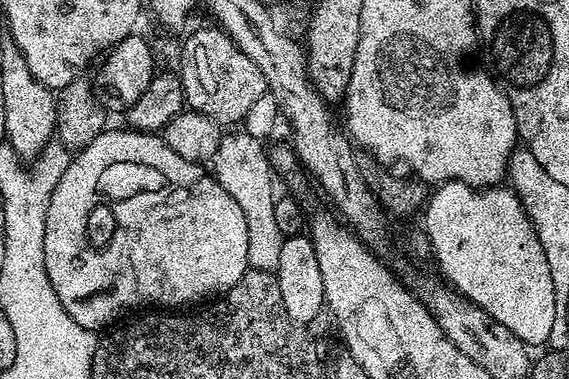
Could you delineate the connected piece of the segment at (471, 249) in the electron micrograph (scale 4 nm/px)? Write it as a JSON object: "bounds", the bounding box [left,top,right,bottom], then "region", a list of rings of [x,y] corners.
{"bounds":[422,183,552,345],"region":[[[442,183],[427,196],[422,231],[428,235],[434,259],[444,270],[443,278],[464,298],[476,303],[494,321],[506,325],[514,337],[526,345],[547,344],[552,328],[552,278],[546,253],[536,239],[536,231],[524,212],[515,191],[504,185],[474,189],[465,183]]]}

